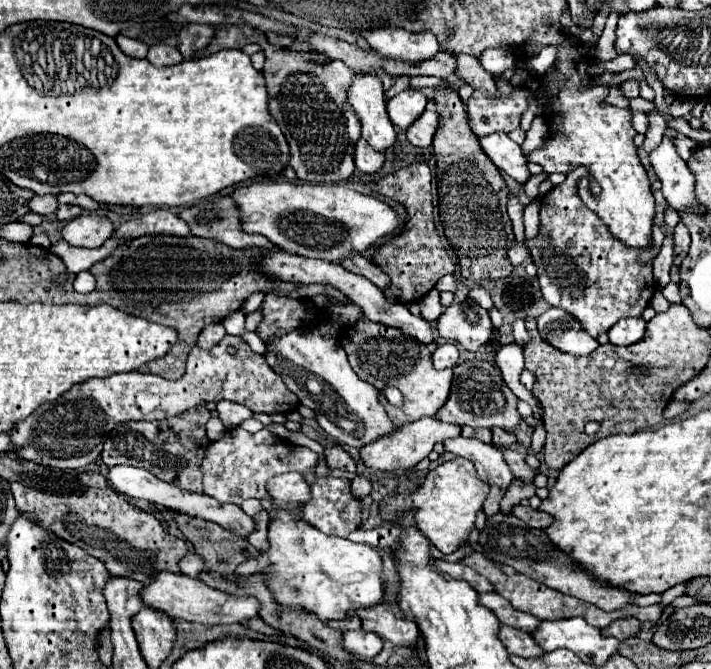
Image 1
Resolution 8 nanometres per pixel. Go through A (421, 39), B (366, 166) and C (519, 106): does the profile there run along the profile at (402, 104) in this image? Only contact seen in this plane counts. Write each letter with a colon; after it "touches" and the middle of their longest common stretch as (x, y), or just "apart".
A: apart
B: apart
C: apart

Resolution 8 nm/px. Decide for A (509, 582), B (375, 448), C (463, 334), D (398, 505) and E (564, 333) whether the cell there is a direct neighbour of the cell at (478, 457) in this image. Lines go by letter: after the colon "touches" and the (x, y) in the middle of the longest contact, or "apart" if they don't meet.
A: apart
B: touches (451, 437)
C: apart
D: touches (475, 469)
E: apart

